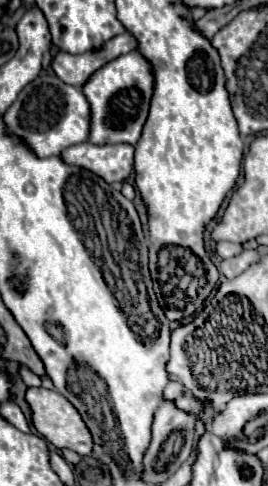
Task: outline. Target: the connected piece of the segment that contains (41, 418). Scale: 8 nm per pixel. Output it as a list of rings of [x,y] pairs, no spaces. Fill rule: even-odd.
[[[28,387],[26,389],[26,403],[32,411],[32,425],[38,429],[38,433],[42,437],[46,437],[46,441],[50,441],[54,447],[58,449],[72,449],[78,455],[88,455],[90,447],[92,447],[92,435],[88,431],[88,427],[84,425],[82,417],[78,415],[78,411],[74,409],[74,405],[60,395],[58,391],[50,391],[44,387]]]

